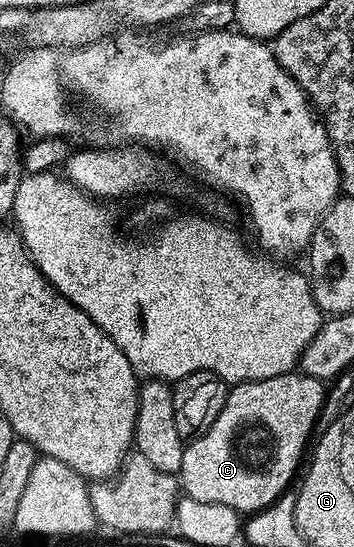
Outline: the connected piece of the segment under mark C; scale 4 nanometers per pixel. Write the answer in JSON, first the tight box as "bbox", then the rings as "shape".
{"bbox":[177,373,324,513],"shape":[[[302,373],[234,384],[227,392],[221,413],[217,413],[217,421],[213,421],[201,437],[190,440],[184,446],[181,469],[177,473],[182,490],[197,501],[229,505],[240,513],[254,513],[268,507],[292,486],[291,478],[299,467],[303,446],[311,431],[316,430],[315,418],[323,407],[324,394],[324,380]]]}

